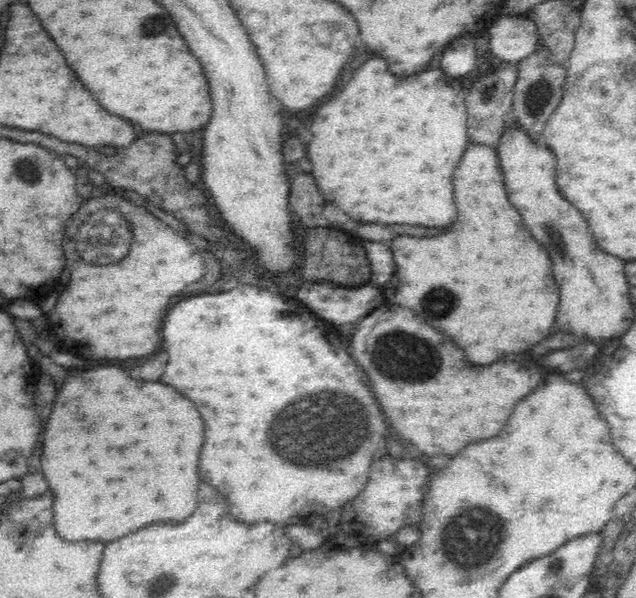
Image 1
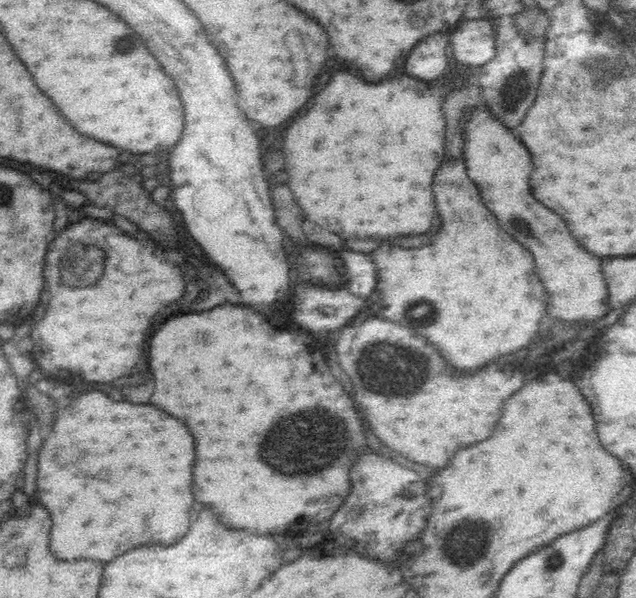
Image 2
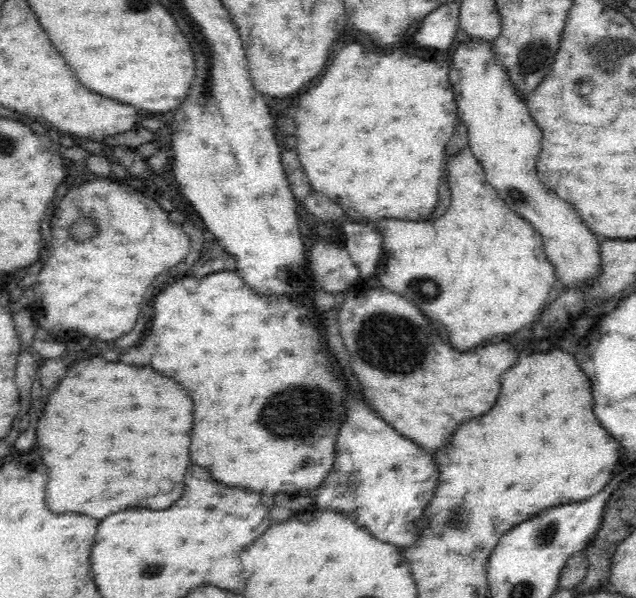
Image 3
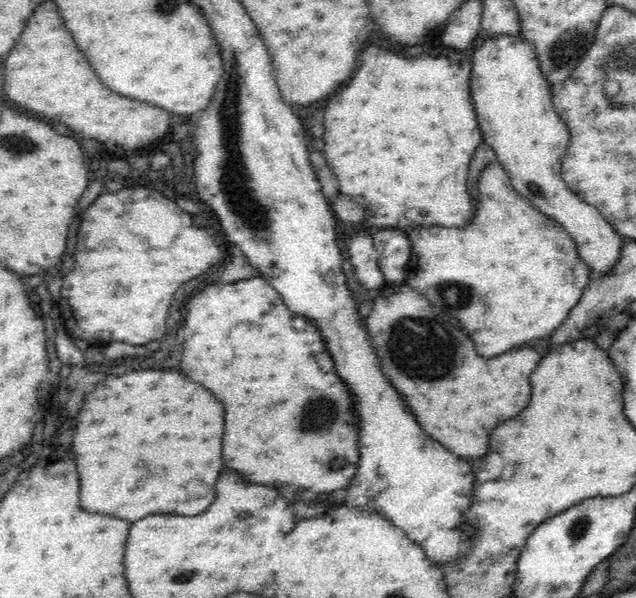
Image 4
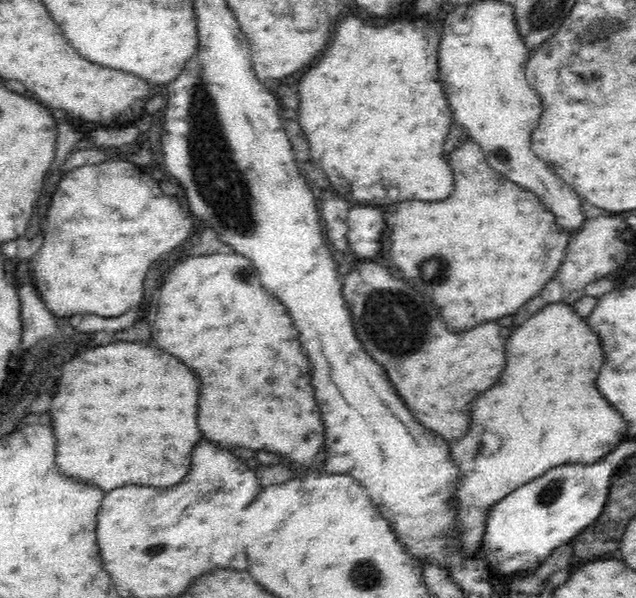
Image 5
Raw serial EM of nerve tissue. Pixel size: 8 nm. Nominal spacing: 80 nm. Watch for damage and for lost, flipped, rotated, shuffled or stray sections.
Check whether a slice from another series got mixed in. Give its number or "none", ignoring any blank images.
none

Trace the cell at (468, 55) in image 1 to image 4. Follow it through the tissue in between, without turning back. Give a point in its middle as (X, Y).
(460, 36)

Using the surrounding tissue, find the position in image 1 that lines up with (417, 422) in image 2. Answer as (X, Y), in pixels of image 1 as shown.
(429, 414)

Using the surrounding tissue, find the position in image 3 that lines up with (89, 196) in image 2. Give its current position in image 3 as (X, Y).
(96, 155)

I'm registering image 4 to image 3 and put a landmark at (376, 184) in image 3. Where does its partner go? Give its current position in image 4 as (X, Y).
(403, 188)

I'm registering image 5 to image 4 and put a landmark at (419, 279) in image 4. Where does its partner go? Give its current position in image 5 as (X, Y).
(390, 252)

